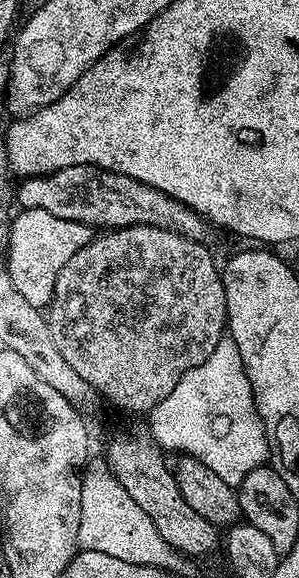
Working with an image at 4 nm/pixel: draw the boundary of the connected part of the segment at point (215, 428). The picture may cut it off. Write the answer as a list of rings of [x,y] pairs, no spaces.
[[[229,336],[222,337],[220,344],[216,344],[216,352],[212,352],[212,356],[204,360],[204,364],[180,376],[180,384],[176,384],[176,388],[172,388],[172,392],[168,392],[168,396],[160,400],[154,410],[149,411],[149,418],[149,433],[159,446],[179,446],[179,451],[208,464],[220,475],[225,475],[226,470],[230,470],[228,481],[235,488],[242,483],[244,476],[248,476],[248,472],[267,465],[272,454],[262,417],[254,403],[254,389],[246,375],[244,360],[240,360],[240,348],[236,348]]]

